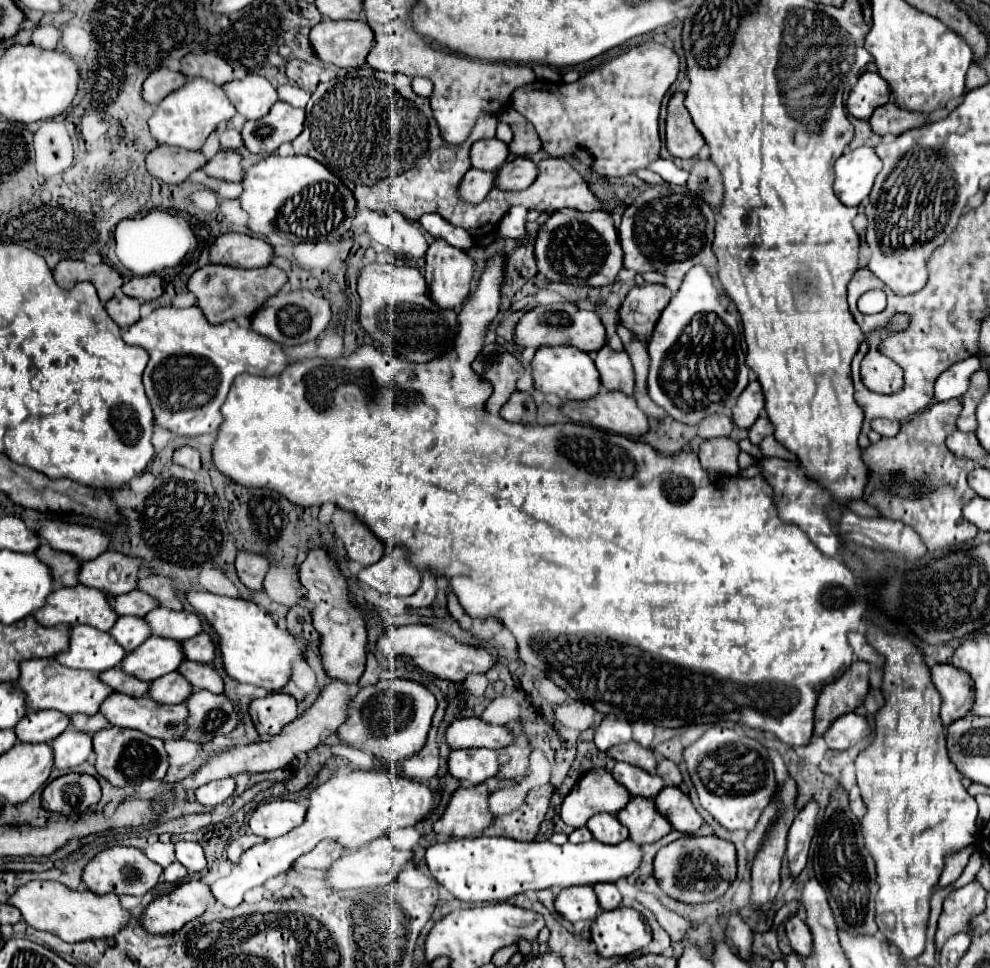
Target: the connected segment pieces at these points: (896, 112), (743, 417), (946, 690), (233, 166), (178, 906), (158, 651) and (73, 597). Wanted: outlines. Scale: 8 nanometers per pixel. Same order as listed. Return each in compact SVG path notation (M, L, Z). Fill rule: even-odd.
M888 101L886 105L878 107L878 109L870 115L868 123L870 123L870 127L872 127L872 131L874 131L876 135L886 135L886 133L902 135L902 133L908 131L908 129L922 127L922 125L924 125L924 119L926 119L926 115L904 111L904 109L896 107L894 101Z
M750 381L748 387L742 391L742 395L738 397L738 403L734 405L732 413L734 413L734 423L738 427L752 427L752 423L758 419L760 411L764 407L764 393L762 393L762 385L758 381Z
M942 663L932 667L932 681L942 695L940 717L946 727L970 713L974 705L974 681L970 681L968 673L962 673L962 669L950 663Z
M218 151L204 167L202 171L208 177L222 179L222 181L242 181L244 169L240 165L240 153L236 151Z
M186 881L168 895L156 897L144 911L142 923L148 933L174 933L188 921L200 917L210 903L216 903L210 887L202 881Z
M148 637L138 649L134 649L122 659L120 667L132 677L154 681L166 673L176 671L182 661L184 661L184 655L178 641Z
M84 585L76 587L60 587L56 589L38 613L34 613L34 619L44 625L90 625L100 631L108 631L118 615L108 605L108 595L90 589Z

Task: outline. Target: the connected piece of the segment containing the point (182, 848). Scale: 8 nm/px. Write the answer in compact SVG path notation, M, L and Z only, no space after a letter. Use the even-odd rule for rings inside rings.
M178 841L178 843L176 843L176 859L178 859L190 873L198 873L198 871L206 869L206 857L204 857L204 851L202 851L200 843Z

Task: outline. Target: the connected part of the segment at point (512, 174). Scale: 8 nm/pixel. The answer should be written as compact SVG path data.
M518 157L518 159L502 165L496 171L494 187L502 189L502 191L520 191L520 189L530 187L536 177L538 177L536 165L526 157Z

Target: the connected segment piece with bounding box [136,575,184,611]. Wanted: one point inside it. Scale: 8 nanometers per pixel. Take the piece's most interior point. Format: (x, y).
(162, 589)

